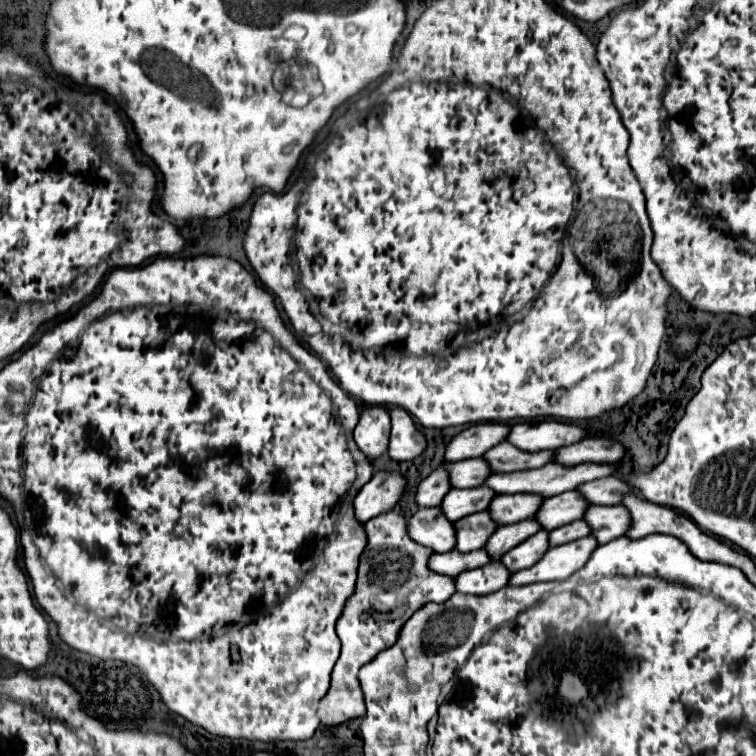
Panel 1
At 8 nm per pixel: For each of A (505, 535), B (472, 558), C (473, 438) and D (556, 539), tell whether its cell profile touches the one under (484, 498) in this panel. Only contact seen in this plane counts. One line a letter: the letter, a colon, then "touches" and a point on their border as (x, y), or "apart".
A: apart
B: apart
C: apart
D: apart

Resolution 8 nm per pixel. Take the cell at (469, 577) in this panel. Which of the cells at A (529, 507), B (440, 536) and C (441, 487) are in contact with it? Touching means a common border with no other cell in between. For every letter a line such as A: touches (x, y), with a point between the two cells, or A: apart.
A: apart
B: apart
C: apart

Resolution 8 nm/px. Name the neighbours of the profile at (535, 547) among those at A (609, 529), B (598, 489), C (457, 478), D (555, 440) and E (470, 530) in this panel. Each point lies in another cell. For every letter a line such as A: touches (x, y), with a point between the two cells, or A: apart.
A: apart
B: apart
C: apart
D: apart
E: apart

